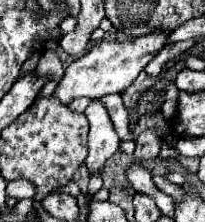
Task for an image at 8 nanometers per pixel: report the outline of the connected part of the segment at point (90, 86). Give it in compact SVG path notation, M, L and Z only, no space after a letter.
M154 32L154 34L148 34L148 36L142 36L138 40L132 40L132 42L108 42L108 40L102 40L98 42L88 54L84 54L82 58L74 60L62 80L58 82L56 90L54 90L54 96L62 102L62 104L70 104L74 98L80 98L80 96L88 96L88 98L100 98L104 94L112 94L112 92L122 92L126 90L134 80L136 76L144 70L144 66L150 62L150 58L166 44L166 34L162 32Z

